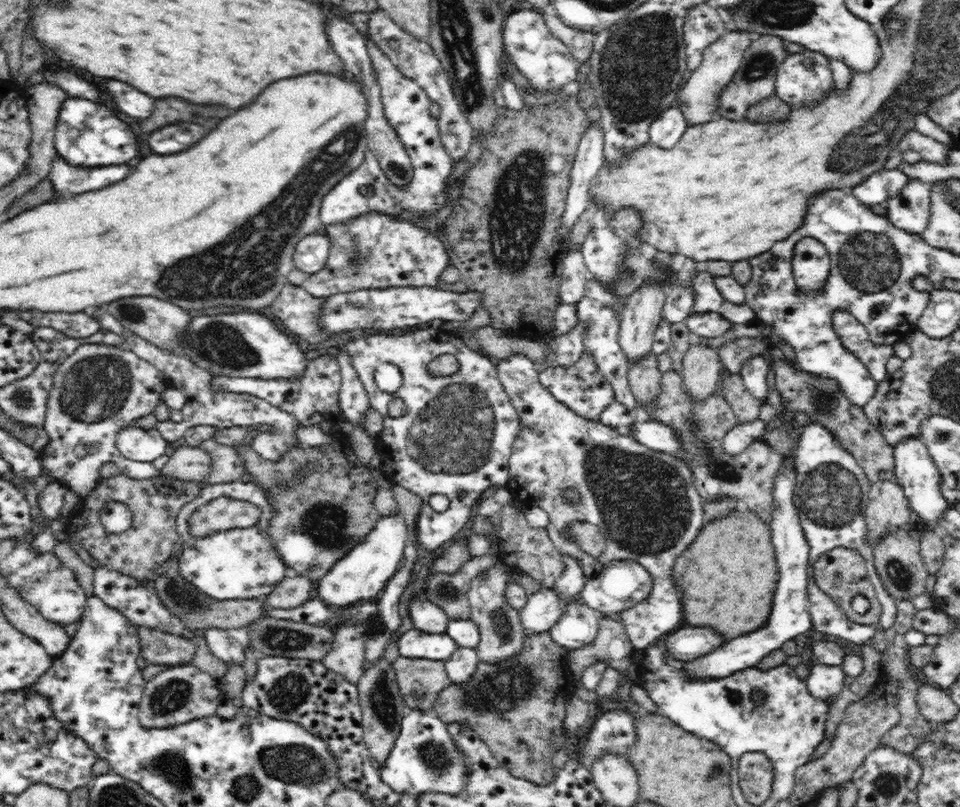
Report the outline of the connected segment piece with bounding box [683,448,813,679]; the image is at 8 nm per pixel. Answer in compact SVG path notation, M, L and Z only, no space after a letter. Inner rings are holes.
M795 448L784 457L784 462L775 474L774 485L771 486L772 506L771 537L776 546L776 560L780 568L780 582L774 594L774 608L770 614L768 624L760 632L752 632L722 644L722 650L699 656L698 658L683 661L686 674L692 679L724 678L734 672L744 671L754 665L766 654L780 648L787 640L792 640L812 628L812 619L809 611L809 598L807 594L807 570L809 561L809 544L804 536L804 529L798 517L797 506L794 502L794 488L796 486L796 470L793 459L796 458Z

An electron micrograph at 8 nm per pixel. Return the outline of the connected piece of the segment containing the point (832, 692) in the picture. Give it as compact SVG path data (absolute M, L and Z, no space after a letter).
M817 663L805 678L812 696L826 703L826 698L835 696L842 688L847 688L846 671L841 666Z

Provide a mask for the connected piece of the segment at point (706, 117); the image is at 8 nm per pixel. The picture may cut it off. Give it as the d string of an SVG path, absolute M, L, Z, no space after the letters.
M734 30L727 32L718 37L712 44L709 44L703 50L703 58L700 66L692 71L685 84L678 91L678 106L684 112L684 118L689 125L703 124L718 116L719 94L723 90L723 86L731 81L735 72L739 69L743 61L744 54L748 50L748 46L752 44L755 35L745 33L744 30Z

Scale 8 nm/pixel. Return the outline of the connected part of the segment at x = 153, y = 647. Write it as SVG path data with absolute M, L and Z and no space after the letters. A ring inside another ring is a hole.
M144 625L135 627L139 637L139 656L149 663L175 667L192 663L194 660L197 645L188 640L188 637Z

